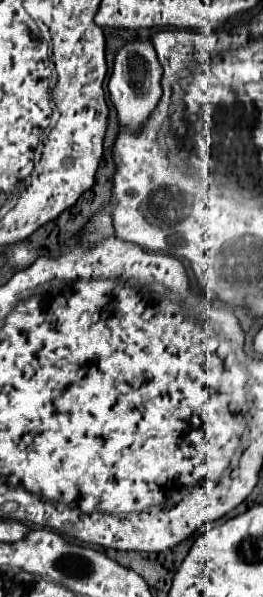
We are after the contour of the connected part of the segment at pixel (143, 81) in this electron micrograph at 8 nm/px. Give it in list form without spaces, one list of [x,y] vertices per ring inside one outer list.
[[[150,40],[128,42],[116,52],[108,90],[110,90],[112,102],[118,110],[120,128],[126,126],[130,130],[138,130],[144,124],[144,120],[150,116],[150,112],[156,108],[156,104],[162,96],[160,78],[162,78],[162,66],[158,64],[158,58],[156,58],[156,52],[154,52],[154,46]]]

